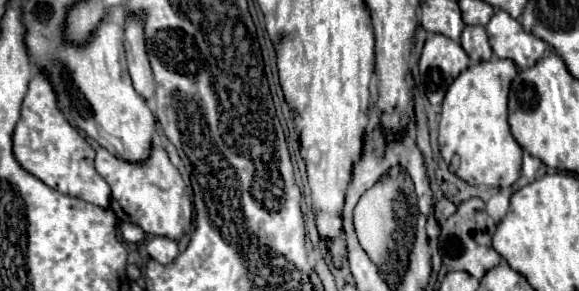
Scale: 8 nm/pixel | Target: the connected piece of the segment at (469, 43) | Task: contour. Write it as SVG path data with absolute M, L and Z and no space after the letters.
M466 25L460 35L460 45L464 47L468 57L472 59L470 61L472 65L480 63L480 61L488 61L492 57L492 47L488 43L488 35L486 35L484 27Z

